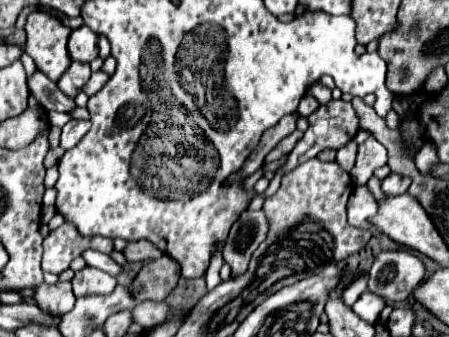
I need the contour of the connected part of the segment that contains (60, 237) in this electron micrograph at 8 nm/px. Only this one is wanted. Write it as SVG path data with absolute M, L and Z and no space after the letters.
M62 224L58 230L52 230L44 238L42 270L52 272L52 274L60 274L66 268L70 268L70 262L88 248L104 252L104 254L112 254L114 242L110 238L102 238L102 236L82 238L74 226Z

